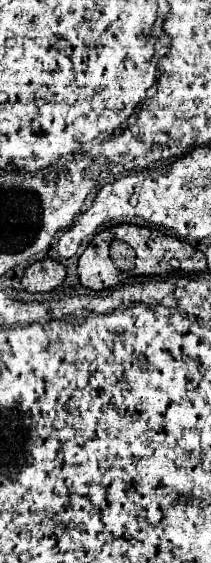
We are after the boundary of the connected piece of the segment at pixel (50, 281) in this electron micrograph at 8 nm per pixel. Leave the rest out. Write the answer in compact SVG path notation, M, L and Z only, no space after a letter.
M40 259L26 267L22 275L22 287L28 293L44 293L58 287L66 277L66 267L54 259Z

